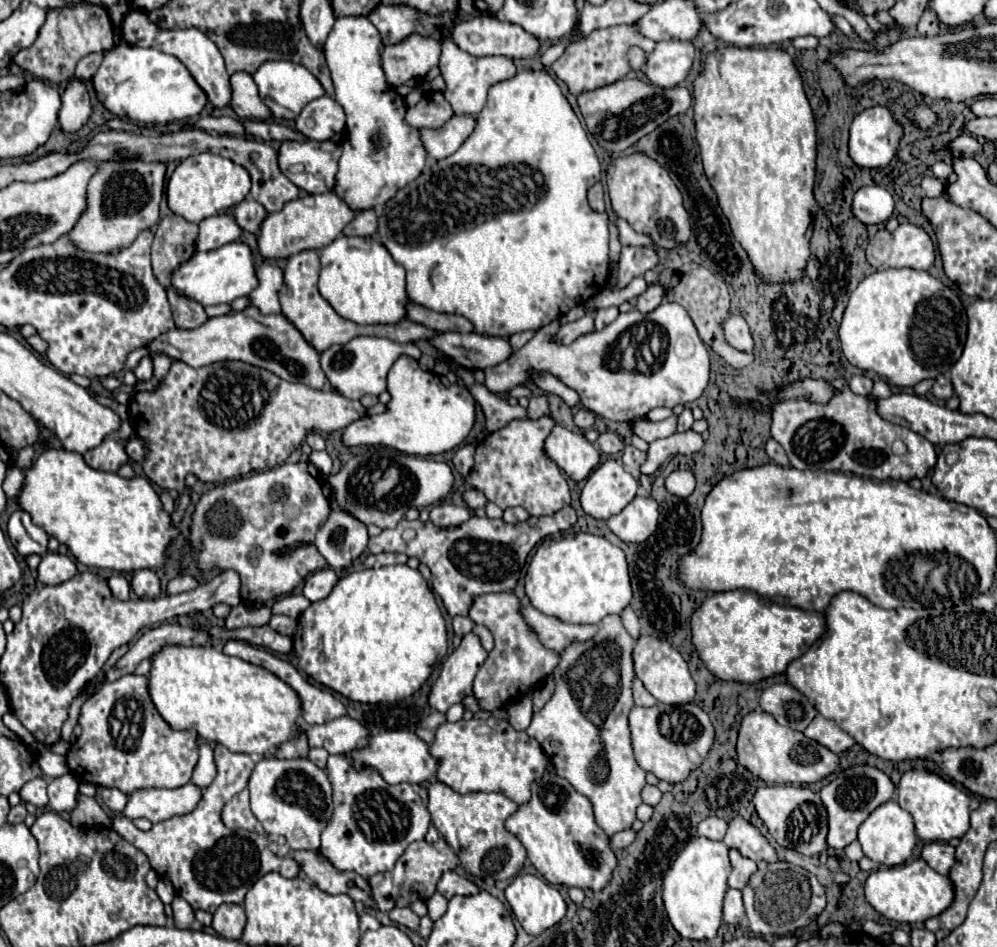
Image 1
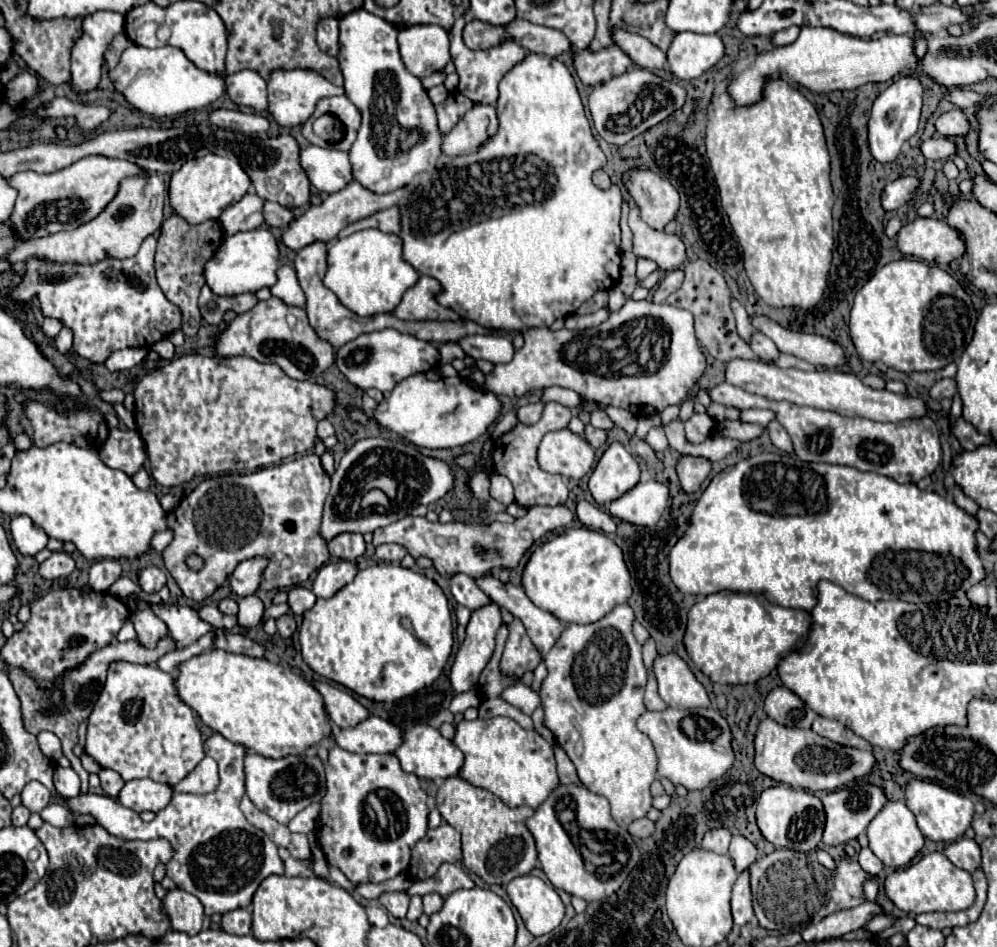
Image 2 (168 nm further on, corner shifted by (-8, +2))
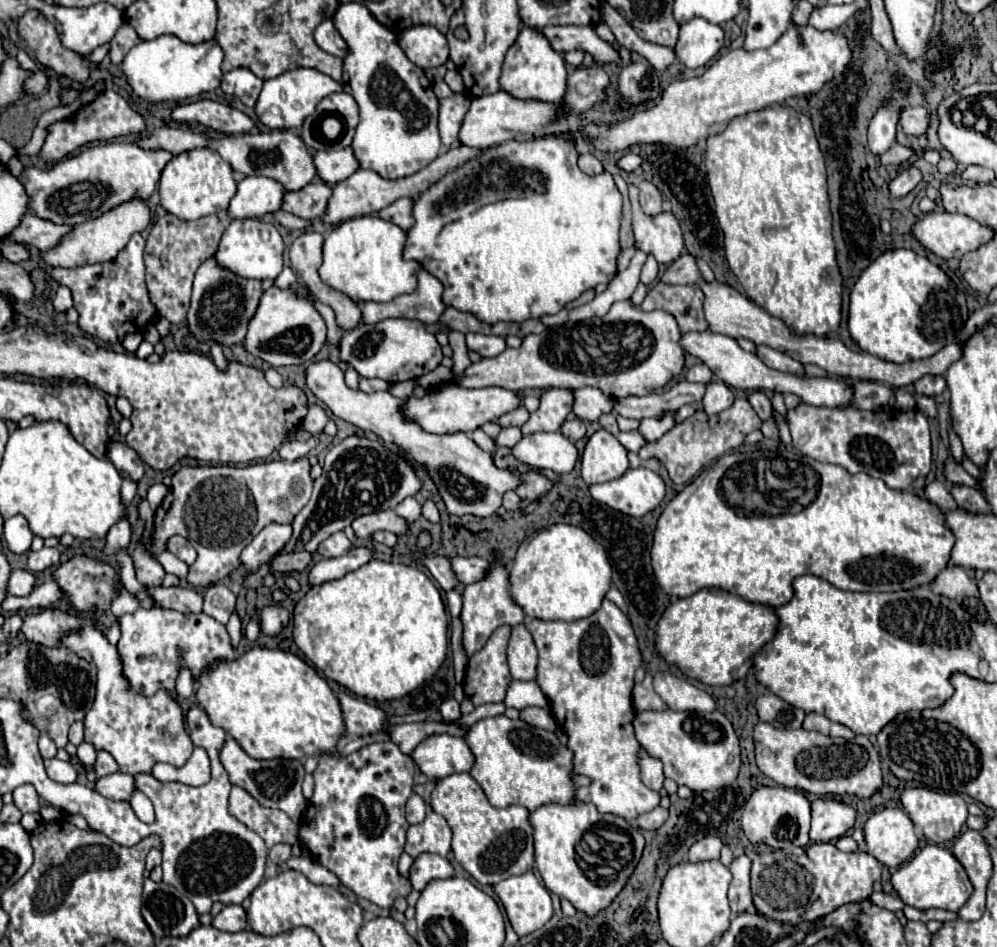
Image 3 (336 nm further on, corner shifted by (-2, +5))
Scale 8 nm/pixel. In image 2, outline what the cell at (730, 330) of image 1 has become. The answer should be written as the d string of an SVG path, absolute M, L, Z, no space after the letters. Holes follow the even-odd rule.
M754 331L754 333L752 333L750 347L752 347L752 351L754 351L758 357L768 359L768 361L772 361L772 359L776 359L776 357L780 355L780 351L778 351L776 345L772 343L772 339L768 339L768 337L766 337L764 333L760 333L760 331Z

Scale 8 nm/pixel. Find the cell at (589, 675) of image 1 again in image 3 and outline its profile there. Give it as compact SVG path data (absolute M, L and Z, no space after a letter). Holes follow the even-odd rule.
M604 598L602 606L588 618L576 622L544 622L538 618L528 618L526 628L530 630L538 648L536 682L548 696L558 726L568 734L568 748L574 752L574 770L576 774L592 778L592 784L588 788L578 788L576 798L582 802L592 802L602 814L610 812L634 824L640 814L646 814L660 804L660 794L642 784L638 770L640 744L632 728L632 720L636 716L636 710L632 706L632 686L634 672L642 664L642 658L628 616L614 602Z

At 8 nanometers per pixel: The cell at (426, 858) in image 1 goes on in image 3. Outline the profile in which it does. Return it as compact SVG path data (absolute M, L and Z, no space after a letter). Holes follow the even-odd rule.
M428 810L424 822L414 824L406 832L406 852L416 858L422 852L432 852L438 856L446 856L450 852L452 832L442 816Z

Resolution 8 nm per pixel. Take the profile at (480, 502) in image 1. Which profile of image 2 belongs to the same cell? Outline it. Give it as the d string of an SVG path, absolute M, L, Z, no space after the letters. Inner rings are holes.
M492 473L492 477L490 477L490 497L504 503L504 505L510 505L514 501L512 483L508 479L504 479L502 475Z

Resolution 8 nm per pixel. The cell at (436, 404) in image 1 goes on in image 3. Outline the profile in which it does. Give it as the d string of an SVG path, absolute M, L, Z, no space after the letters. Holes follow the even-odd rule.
M444 384L440 388L430 388L424 398L410 396L408 406L402 410L408 420L418 420L426 432L472 432L486 422L494 422L502 414L512 412L520 406L520 396L508 388L482 388L482 390L466 390L456 384Z

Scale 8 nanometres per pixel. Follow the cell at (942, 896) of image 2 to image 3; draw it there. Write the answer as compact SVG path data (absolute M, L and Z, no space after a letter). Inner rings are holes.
M936 844L924 846L912 860L902 864L892 874L892 886L904 904L914 906L918 910L942 908L942 910L958 912L972 894L972 884L968 880L964 866L956 860L956 856L948 848Z

